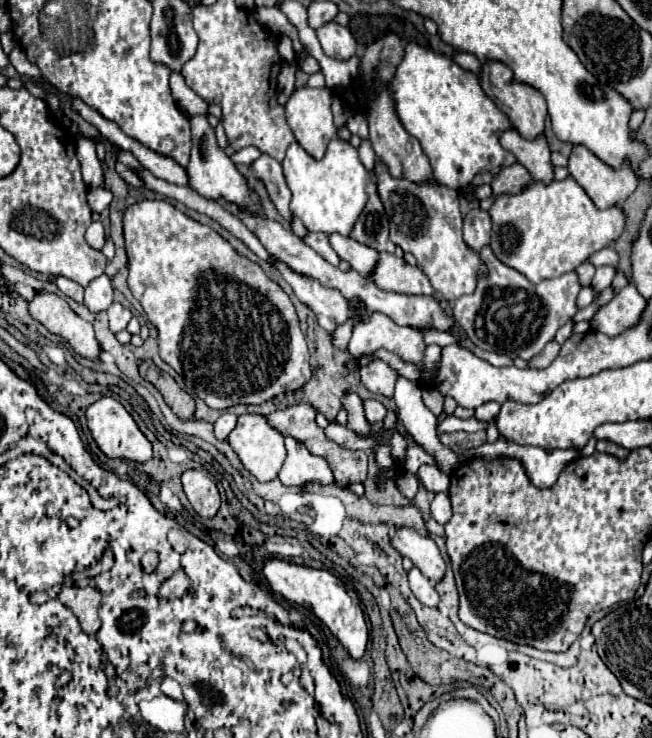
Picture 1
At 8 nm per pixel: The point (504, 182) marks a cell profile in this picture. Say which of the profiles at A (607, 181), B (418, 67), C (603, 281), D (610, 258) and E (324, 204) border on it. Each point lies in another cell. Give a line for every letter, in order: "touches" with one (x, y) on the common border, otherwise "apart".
A: apart
B: touches (504, 167)
C: apart
D: apart
E: apart

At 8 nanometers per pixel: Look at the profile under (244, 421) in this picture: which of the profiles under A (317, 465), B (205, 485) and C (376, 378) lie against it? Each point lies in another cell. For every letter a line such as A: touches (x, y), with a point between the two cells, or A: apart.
A: touches (285, 456)
B: apart
C: apart

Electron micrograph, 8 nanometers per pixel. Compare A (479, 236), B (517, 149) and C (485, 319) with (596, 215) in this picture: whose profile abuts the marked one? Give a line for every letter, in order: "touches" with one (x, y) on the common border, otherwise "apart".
A: touches (491, 227)
B: touches (543, 183)
C: touches (522, 273)

